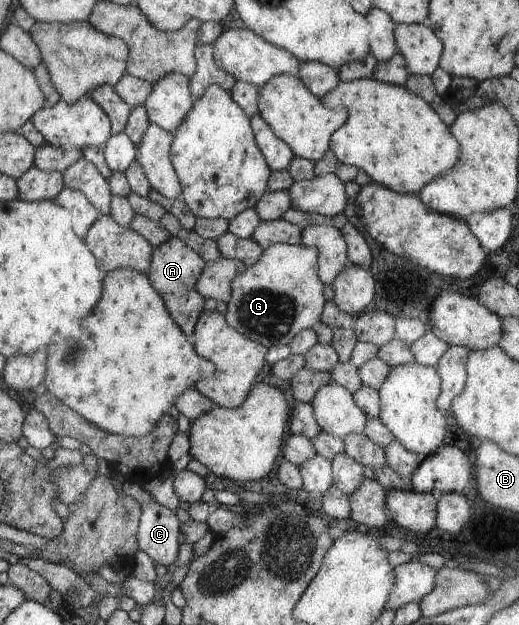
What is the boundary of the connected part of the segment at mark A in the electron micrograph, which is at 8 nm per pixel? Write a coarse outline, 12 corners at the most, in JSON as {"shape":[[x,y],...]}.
{"shape":[[173,236],[146,273],[189,337],[204,311],[196,283],[208,263]]}

